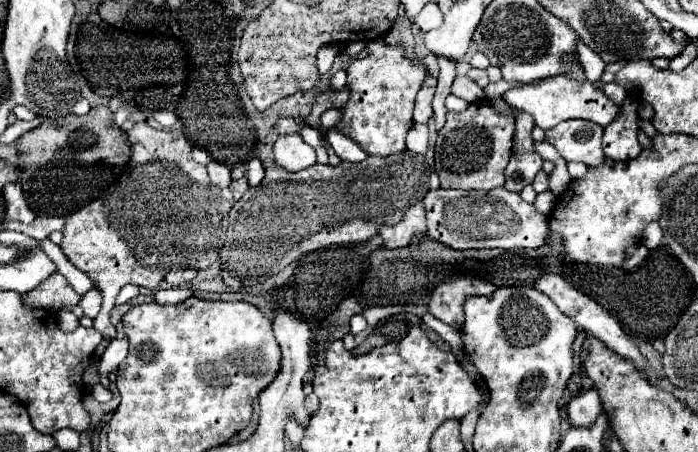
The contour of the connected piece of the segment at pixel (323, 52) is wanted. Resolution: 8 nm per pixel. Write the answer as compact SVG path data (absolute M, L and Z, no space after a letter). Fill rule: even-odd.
M330 45L330 47L322 47L318 51L318 71L320 73L328 73L332 63L334 63L334 57L338 55L338 47Z

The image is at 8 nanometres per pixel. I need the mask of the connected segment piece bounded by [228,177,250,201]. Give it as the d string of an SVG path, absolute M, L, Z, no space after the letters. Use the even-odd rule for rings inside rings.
M240 177L240 179L234 179L228 189L234 193L234 201L238 201L238 199L248 191L248 187L250 187L250 185L248 185L248 179L246 179L246 177Z

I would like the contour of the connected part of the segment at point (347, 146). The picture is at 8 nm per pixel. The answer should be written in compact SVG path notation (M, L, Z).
M332 127L328 131L328 143L332 145L334 153L342 159L342 161L362 161L364 153L362 149L358 149L358 145L354 143L354 139L350 139L346 133L340 133L336 127Z

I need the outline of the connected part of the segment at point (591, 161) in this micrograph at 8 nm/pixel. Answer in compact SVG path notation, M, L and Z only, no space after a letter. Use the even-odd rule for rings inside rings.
M572 119L548 129L546 141L552 143L566 161L600 167L606 161L606 155L602 151L602 133L604 129L600 125L584 119Z

